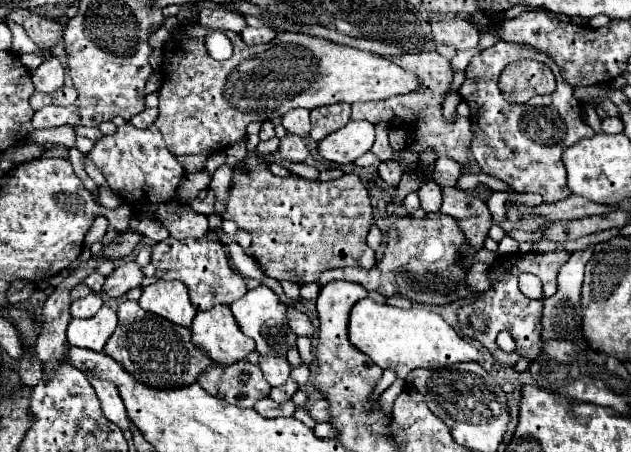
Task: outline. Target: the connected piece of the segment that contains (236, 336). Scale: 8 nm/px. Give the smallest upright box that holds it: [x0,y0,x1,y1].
[192,307,254,367]

